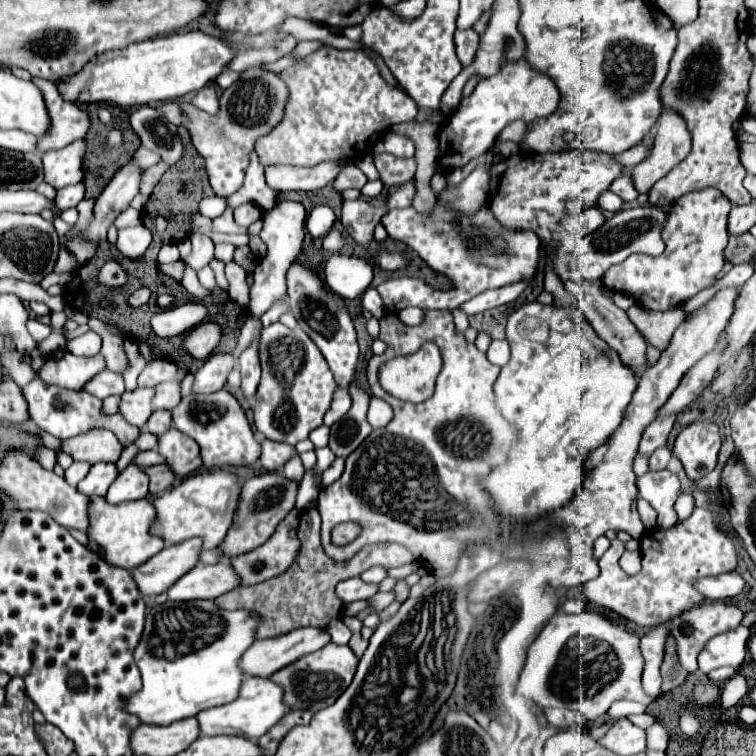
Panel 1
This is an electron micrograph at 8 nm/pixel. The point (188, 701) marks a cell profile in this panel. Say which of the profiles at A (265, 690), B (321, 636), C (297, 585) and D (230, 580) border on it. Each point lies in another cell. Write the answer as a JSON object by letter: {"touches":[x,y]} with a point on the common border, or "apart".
{"A":{"touches":[225,703]},"B":{"touches":[240,656]},"C":{"touches":[237,609]},"D":{"touches":[188,600]}}

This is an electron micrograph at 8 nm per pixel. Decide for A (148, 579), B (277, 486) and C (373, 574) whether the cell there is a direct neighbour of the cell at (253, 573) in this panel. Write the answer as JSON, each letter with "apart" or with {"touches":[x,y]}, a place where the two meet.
{"A":"apart","B":{"touches":[266,540]},"C":"apart"}

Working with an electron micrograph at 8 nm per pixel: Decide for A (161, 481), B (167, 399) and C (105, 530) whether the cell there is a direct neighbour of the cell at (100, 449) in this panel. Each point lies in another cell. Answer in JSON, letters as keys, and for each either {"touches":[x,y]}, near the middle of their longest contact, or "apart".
{"A":"apart","B":"apart","C":"apart"}

